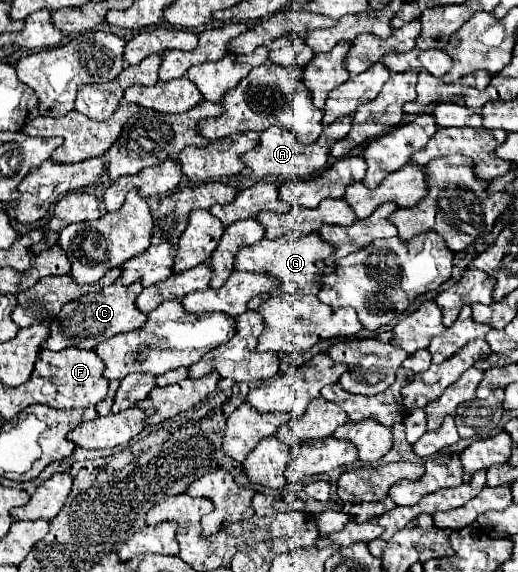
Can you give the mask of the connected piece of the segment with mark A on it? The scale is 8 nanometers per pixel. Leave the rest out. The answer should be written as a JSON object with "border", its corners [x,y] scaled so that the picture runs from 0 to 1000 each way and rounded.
{"border":[[[517,224],[502,234],[502,252],[498,259],[483,262],[471,269],[475,294],[486,301],[490,315],[506,315],[510,308],[556,308],[556,311],[595,311],[614,304],[622,294],[633,287],[641,245],[637,241],[618,241],[606,252],[583,252],[564,231],[552,231],[552,224]]]}

